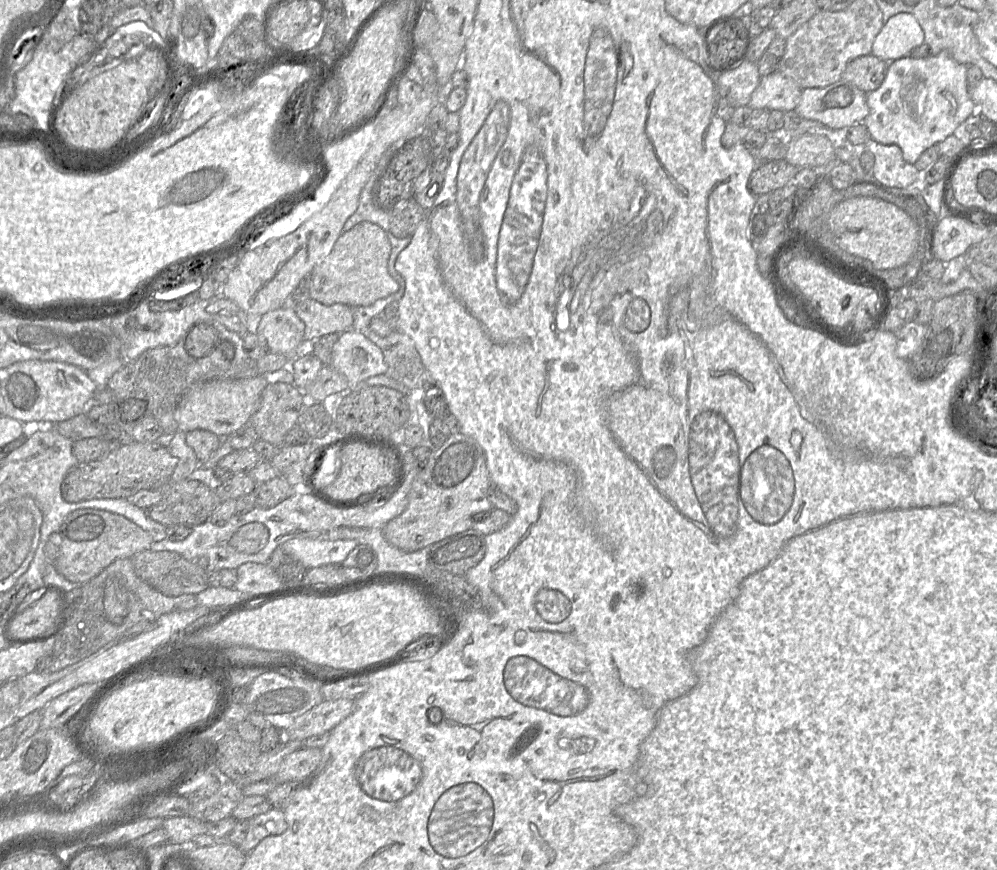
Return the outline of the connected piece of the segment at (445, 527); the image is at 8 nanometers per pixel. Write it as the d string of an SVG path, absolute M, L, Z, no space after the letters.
M461 432L450 434L431 454L426 467L416 474L407 507L384 526L383 535L396 548L413 552L469 530L476 520L494 509L489 499L491 487L482 447Z

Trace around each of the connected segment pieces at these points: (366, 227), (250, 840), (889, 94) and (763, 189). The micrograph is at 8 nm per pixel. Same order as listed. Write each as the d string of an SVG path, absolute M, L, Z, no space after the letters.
M363 221L343 232L331 252L311 272L310 298L325 304L367 306L399 289L388 272L391 245L385 231L377 224Z
M270 808L266 813L249 820L249 831L238 846L245 854L250 853L265 837L280 835L287 829L284 810Z
M941 51L927 58L905 56L889 62L885 78L878 88L866 93L866 102L869 114L863 123L870 138L882 144L898 145L904 159L912 164L915 164L927 148L953 134L967 117L977 112L968 89L967 66L954 60L948 51Z
M786 160L759 163L749 178L748 188L754 196L773 192L785 187L798 170Z

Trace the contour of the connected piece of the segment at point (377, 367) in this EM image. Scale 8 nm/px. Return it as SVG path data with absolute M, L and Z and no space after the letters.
M354 329L339 334L329 365L346 377L349 389L388 370L381 349L369 340L366 332Z

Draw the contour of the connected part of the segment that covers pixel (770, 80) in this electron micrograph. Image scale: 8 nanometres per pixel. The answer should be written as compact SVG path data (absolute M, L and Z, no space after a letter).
M777 70L760 77L747 105L757 109L794 110L800 101L802 90L794 80Z

